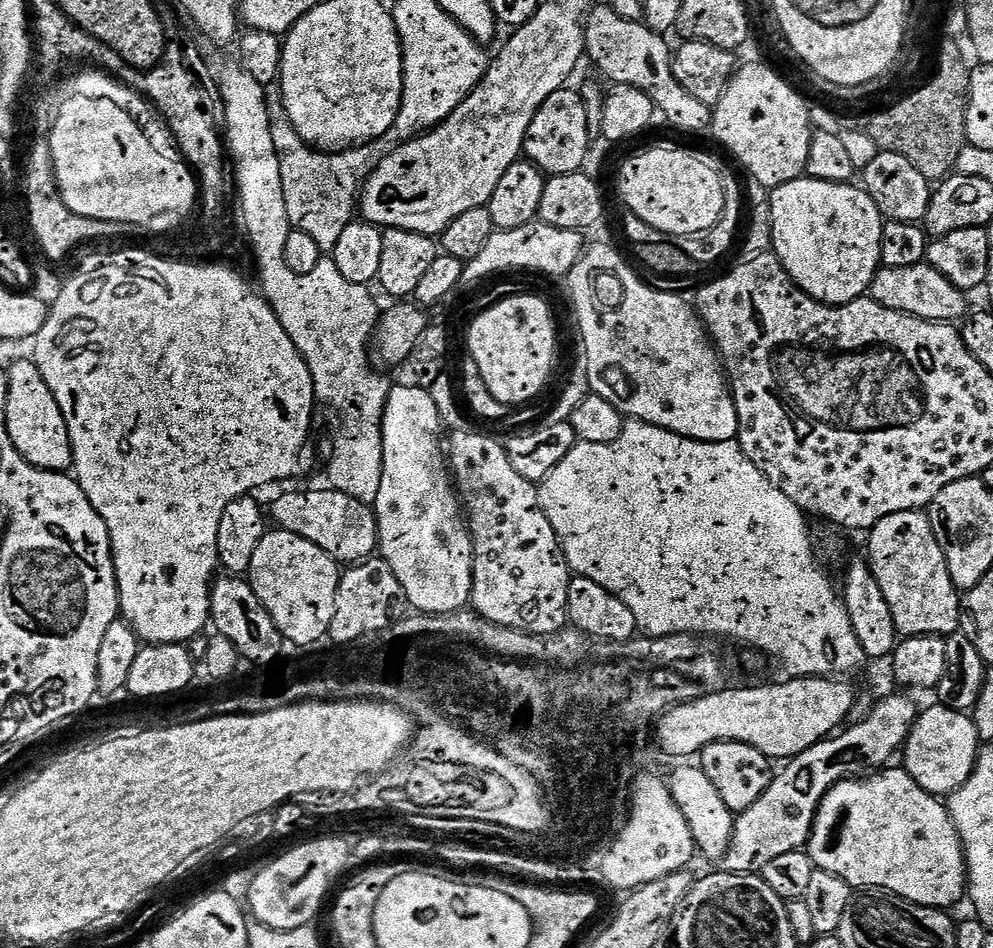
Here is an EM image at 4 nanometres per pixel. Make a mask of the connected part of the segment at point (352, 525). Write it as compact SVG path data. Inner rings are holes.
M331 486L323 487L313 492L288 492L278 497L272 504L272 512L270 508L271 523L273 520L277 529L293 532L306 538L306 542L314 542L314 546L322 546L322 550L341 566L373 559L380 543L373 505L358 502L358 498L350 498L350 494L342 494Z

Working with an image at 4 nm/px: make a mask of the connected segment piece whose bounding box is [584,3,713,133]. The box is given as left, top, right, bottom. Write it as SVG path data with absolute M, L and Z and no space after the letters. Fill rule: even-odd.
M597 3L589 11L584 25L584 51L587 59L593 60L600 67L600 72L606 79L612 80L613 85L625 84L642 90L656 104L656 111L662 117L665 116L680 132L704 132L709 131L712 122L713 109L706 102L698 102L690 90L686 90L674 76L672 57L674 55L673 45L668 45L663 35L651 32L647 24L643 22L628 22L622 18L607 3Z

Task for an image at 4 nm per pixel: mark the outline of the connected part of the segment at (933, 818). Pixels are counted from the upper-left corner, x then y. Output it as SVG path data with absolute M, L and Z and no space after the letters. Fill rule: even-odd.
M888 766L883 770L877 770L865 775L863 778L849 778L838 782L824 795L812 823L812 833L808 835L807 854L815 862L819 871L829 872L838 878L842 878L853 890L879 890L884 894L895 894L899 899L909 900L918 906L952 910L952 907L960 899L962 901L965 899L966 885L968 883L968 863L964 861L964 844L960 840L960 835L954 826L952 816L948 813L948 805L943 799L932 796L926 790L922 790L922 786L918 786L918 782L914 782L914 778L910 778L910 774L904 771L903 767L892 767Z

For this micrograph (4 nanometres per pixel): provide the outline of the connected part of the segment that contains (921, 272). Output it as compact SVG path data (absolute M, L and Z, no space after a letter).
M927 262L905 268L881 267L872 279L870 296L871 299L877 300L879 304L890 310L905 312L907 316L916 316L920 320L956 322L969 311L969 297L961 292L958 286L954 286L950 278L944 278L942 274L938 274L938 270L934 270Z

